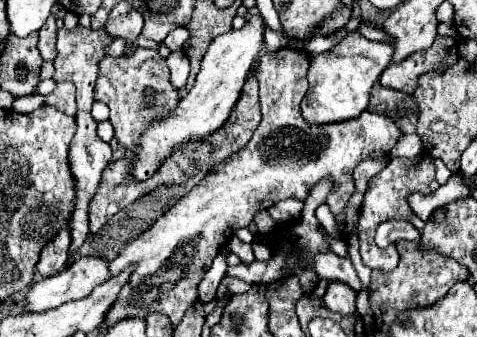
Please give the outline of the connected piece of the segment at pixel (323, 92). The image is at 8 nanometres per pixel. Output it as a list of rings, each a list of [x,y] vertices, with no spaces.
[[[360,33],[346,35],[336,47],[310,59],[308,93],[302,99],[302,115],[308,123],[322,125],[358,117],[370,99],[370,89],[378,83],[382,71],[392,63],[394,47],[382,41],[370,41]]]

